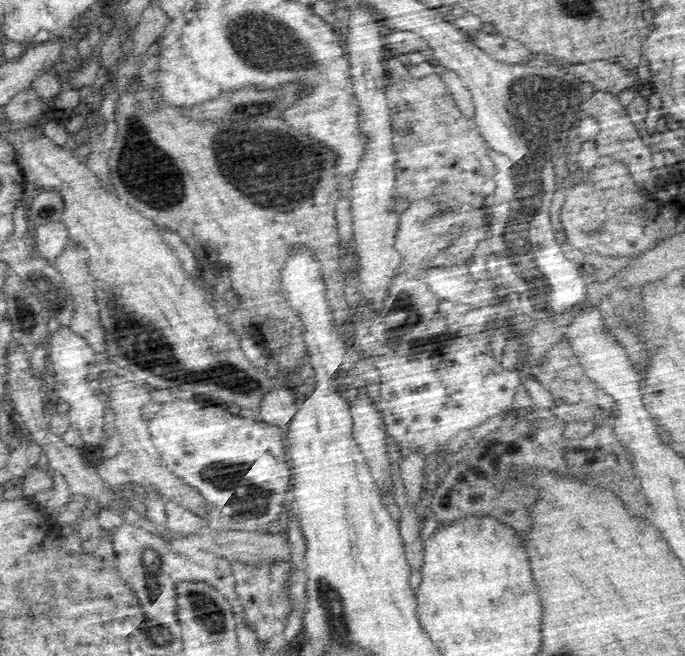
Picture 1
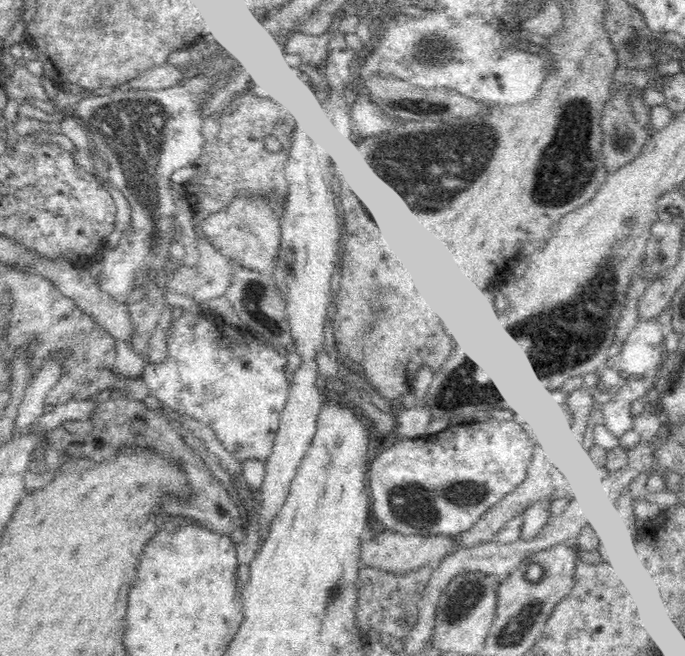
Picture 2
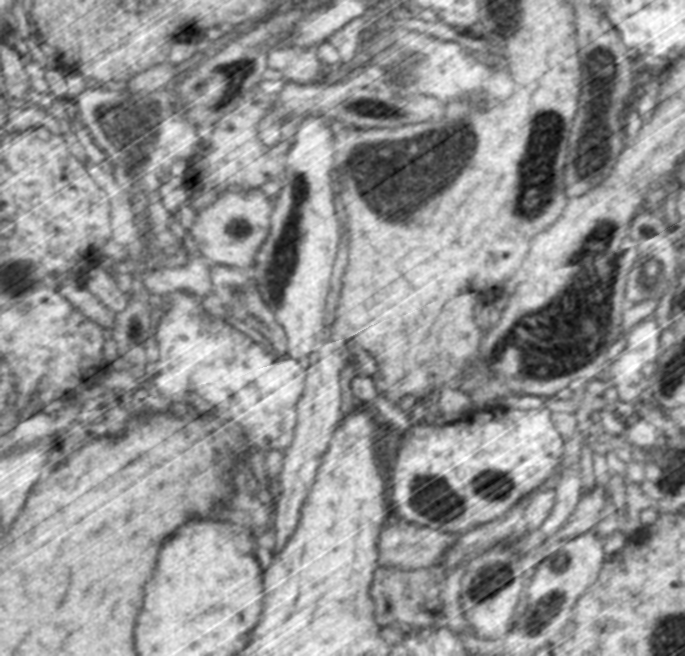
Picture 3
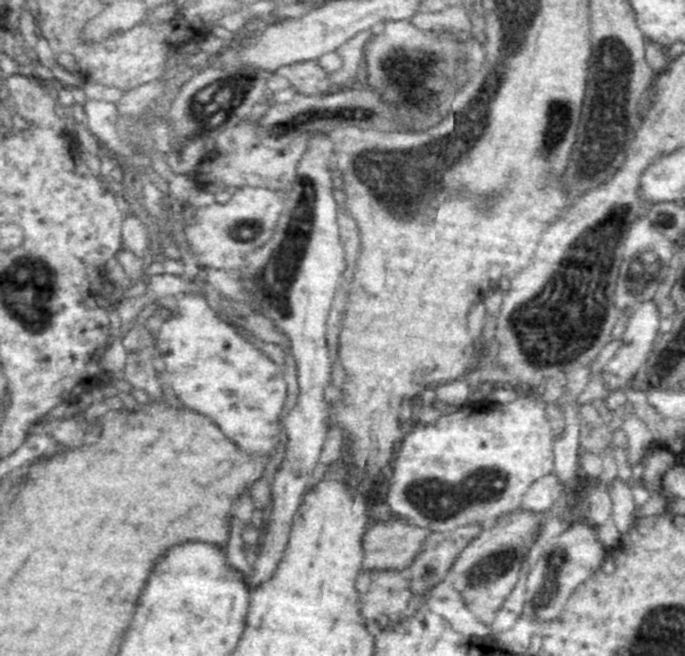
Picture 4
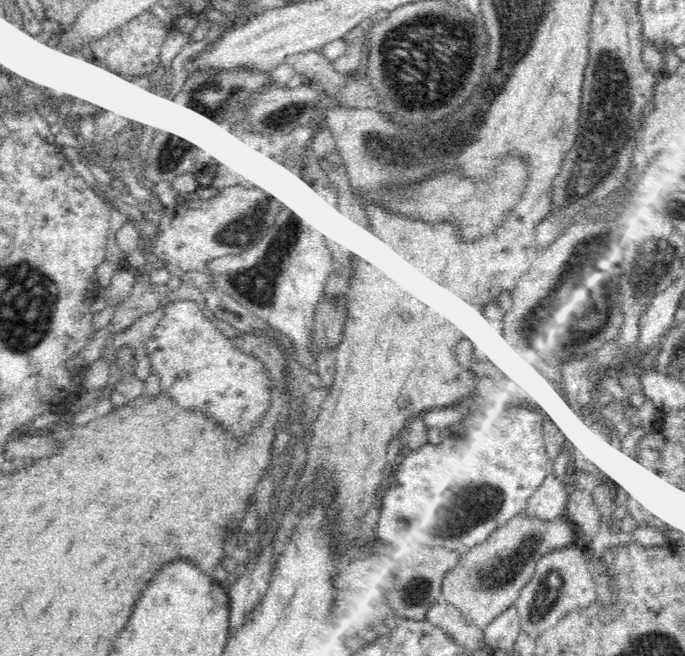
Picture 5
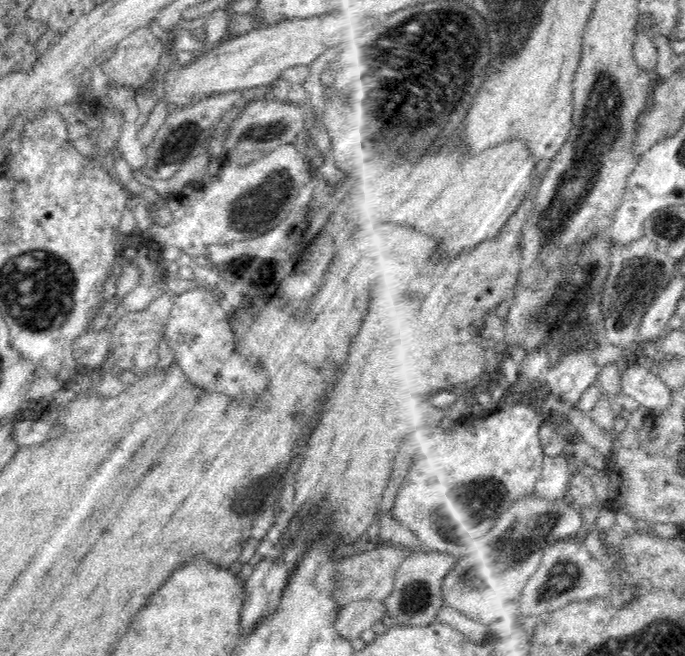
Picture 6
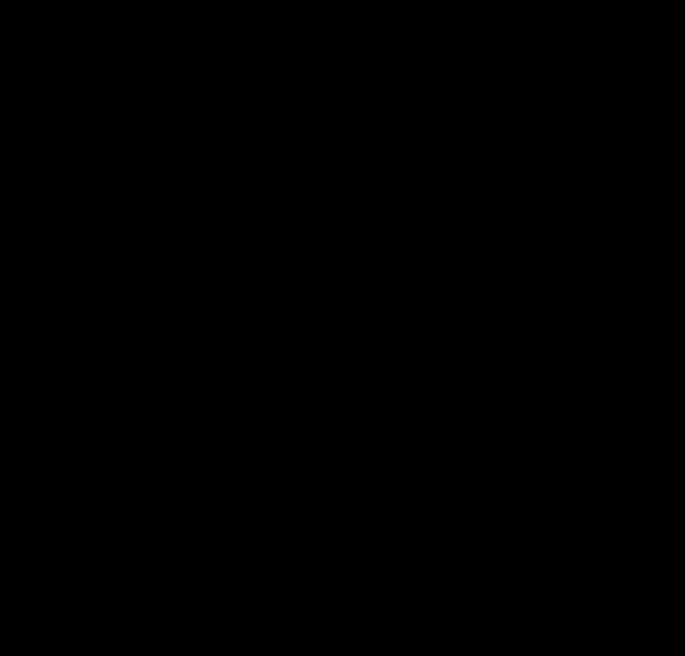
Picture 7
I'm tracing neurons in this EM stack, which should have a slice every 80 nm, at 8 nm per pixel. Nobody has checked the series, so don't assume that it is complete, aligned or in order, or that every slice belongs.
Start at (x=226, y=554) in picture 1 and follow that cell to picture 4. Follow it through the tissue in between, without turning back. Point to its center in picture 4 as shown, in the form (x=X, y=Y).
(x=394, y=544)

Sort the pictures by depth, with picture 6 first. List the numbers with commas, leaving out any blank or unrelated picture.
6, 5, 4, 3, 2, 1

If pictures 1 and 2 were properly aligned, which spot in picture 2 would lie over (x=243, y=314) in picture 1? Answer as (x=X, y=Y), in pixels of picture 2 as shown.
(x=433, y=336)

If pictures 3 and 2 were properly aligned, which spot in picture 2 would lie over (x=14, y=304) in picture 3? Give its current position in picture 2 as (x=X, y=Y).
(x=21, y=302)

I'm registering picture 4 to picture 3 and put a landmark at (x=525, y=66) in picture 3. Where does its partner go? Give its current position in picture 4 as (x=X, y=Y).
(x=538, y=51)

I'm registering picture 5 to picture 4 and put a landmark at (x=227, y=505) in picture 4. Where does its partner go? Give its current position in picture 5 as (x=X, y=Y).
(x=217, y=513)

